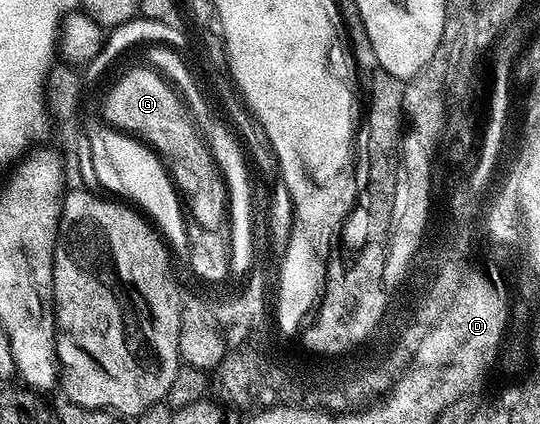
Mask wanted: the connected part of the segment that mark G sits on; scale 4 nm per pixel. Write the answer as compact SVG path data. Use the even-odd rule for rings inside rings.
M139 72L113 83L109 90L110 93L104 99L109 103L110 118L127 135L148 143L162 159L185 209L190 209L192 222L204 230L214 229L215 224L227 222L227 202L222 197L225 180L217 164L210 164L213 157L206 157L206 151L194 138L190 123L185 123L182 111L178 110L178 102L175 102L167 86L152 74Z

